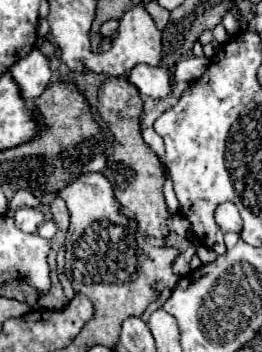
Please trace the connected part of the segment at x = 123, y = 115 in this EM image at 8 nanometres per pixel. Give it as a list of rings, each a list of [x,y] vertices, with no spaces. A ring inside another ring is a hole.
[[[108,78],[98,92],[98,112],[102,120],[114,130],[114,154],[108,158],[108,168],[104,174],[112,182],[116,190],[116,198],[128,214],[128,218],[136,218],[140,232],[152,238],[166,238],[168,236],[168,218],[170,210],[166,206],[162,186],[164,186],[164,164],[160,162],[158,154],[144,142],[140,120],[142,120],[142,100],[136,86],[132,86],[124,78]],[[138,94],[138,104],[132,100]]]

